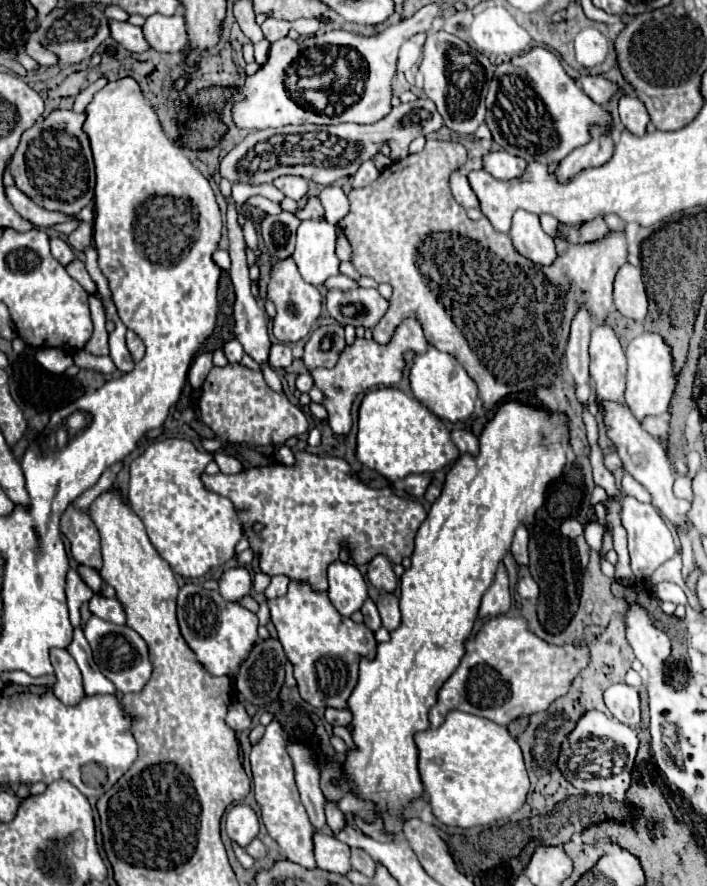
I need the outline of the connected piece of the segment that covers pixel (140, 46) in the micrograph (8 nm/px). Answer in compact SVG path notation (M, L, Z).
M108 20L108 26L110 26L112 38L120 46L124 46L126 50L130 50L130 52L144 52L144 50L150 48L148 42L144 42L140 26L132 26L128 22L118 22L118 20Z

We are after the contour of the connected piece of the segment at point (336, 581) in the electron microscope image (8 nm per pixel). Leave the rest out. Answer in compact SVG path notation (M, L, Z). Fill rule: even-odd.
M334 560L328 566L328 596L342 616L350 616L368 596L366 582L356 564Z

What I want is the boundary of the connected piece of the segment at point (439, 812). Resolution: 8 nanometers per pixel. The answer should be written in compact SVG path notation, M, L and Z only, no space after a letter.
M452 710L444 724L438 728L428 728L414 736L418 748L418 770L424 784L424 790L430 798L432 814L446 826L458 828L474 828L488 826L496 820L508 818L514 814L526 800L526 792L530 788L526 766L522 760L522 750L516 740L508 734L506 726L498 726L492 720L472 716L466 712Z

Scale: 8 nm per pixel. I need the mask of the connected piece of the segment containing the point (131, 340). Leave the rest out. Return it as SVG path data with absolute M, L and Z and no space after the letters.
M132 330L126 332L126 346L128 346L134 362L140 362L144 358L144 344L142 344L142 340Z

